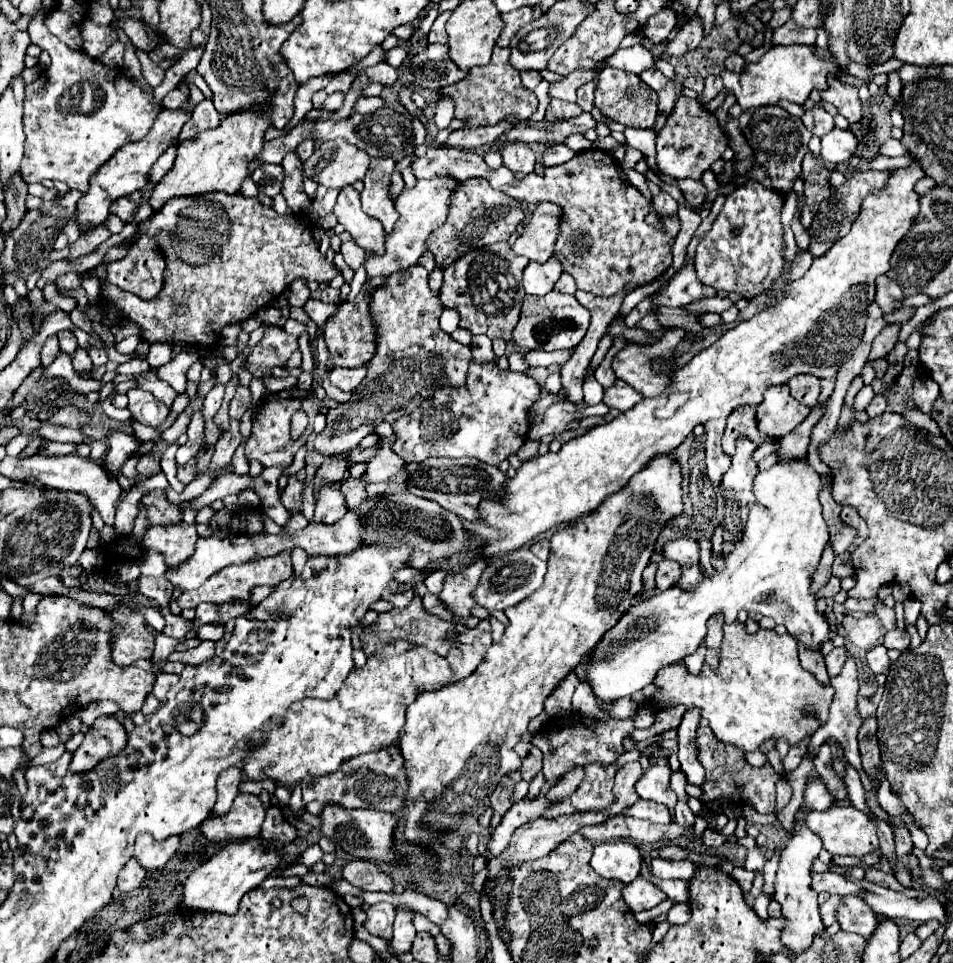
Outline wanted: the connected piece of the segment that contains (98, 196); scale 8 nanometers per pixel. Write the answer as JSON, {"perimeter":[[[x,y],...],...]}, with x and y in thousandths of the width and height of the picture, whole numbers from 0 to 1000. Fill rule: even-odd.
{"perimeter":[[[169,114],[163,123],[163,129],[161,133],[156,135],[156,139],[148,145],[148,147],[137,147],[137,150],[131,150],[129,154],[125,154],[114,166],[112,170],[108,170],[98,187],[93,187],[93,197],[83,206],[81,210],[81,222],[79,222],[79,231],[83,235],[83,239],[89,239],[89,237],[100,237],[104,233],[108,233],[114,224],[114,214],[119,208],[127,206],[127,204],[133,204],[133,201],[140,201],[144,197],[148,197],[150,193],[154,193],[154,181],[158,177],[158,172],[165,168],[165,164],[179,152],[179,145],[188,141],[192,129],[198,125],[200,118],[196,118],[196,114]]]}

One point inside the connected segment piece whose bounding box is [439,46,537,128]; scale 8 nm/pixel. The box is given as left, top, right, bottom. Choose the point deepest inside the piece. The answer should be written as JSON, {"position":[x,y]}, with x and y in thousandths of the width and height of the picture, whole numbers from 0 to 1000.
{"position":[513,97]}

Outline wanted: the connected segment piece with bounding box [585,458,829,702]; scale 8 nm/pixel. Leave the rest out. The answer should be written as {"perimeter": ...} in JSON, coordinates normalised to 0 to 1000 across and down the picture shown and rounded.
{"perimeter":[[[847,476],[830,478],[830,480],[815,480],[807,488],[796,490],[792,494],[792,525],[786,530],[784,544],[780,548],[780,557],[771,565],[769,573],[765,573],[761,582],[761,590],[752,592],[746,600],[738,600],[731,609],[717,613],[712,609],[706,609],[698,615],[687,615],[683,621],[673,623],[664,627],[652,644],[635,656],[631,663],[631,669],[622,673],[618,679],[618,694],[614,696],[614,704],[622,717],[622,721],[633,729],[643,729],[654,723],[662,723],[664,719],[675,717],[685,708],[689,698],[702,690],[715,687],[719,681],[727,679],[740,660],[740,648],[746,640],[757,638],[761,648],[767,648],[773,644],[775,633],[784,636],[796,636],[801,640],[811,642],[815,648],[822,648],[826,656],[841,667],[845,673],[853,675],[859,673],[868,660],[870,660],[870,646],[866,640],[861,640],[855,633],[855,619],[849,615],[851,598],[859,586],[861,573],[868,567],[870,555],[868,546],[861,538],[861,492],[855,490]]]}

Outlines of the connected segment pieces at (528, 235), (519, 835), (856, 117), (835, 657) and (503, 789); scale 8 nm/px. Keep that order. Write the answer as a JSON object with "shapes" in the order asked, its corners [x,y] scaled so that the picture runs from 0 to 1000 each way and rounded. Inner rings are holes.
{"shapes":[[[[563,212],[557,224],[557,233],[538,253],[538,262],[555,268],[557,272],[574,272],[582,260],[589,224],[591,220],[584,212]]],[[[601,845],[599,847],[587,847],[587,849],[580,849],[580,852],[572,852],[572,849],[563,849],[559,854],[553,854],[549,858],[545,858],[534,874],[534,881],[524,889],[524,891],[517,891],[513,895],[513,914],[509,918],[509,922],[513,922],[513,930],[519,935],[519,953],[524,957],[524,964],[526,964],[526,974],[530,978],[534,978],[534,968],[528,964],[528,953],[526,953],[526,941],[530,939],[532,935],[532,928],[536,924],[536,918],[534,918],[534,906],[538,899],[547,897],[547,895],[553,895],[553,893],[563,893],[568,889],[574,889],[580,881],[584,881],[584,876],[589,876],[591,872],[595,872],[599,866],[603,866],[612,856],[608,854],[608,847],[603,849]]],[[[876,79],[870,81],[870,91],[861,96],[861,102],[866,106],[872,106],[882,120],[891,125],[891,129],[897,129],[903,125],[903,106],[899,100],[899,91],[891,87],[882,87]]],[[[874,673],[872,679],[866,681],[866,692],[868,692],[868,698],[872,704],[876,704],[882,698],[882,694],[887,690],[887,679],[889,679],[887,673]]],[[[534,808],[526,810],[528,814],[522,814],[522,818],[517,820],[515,825],[515,837],[517,837],[517,852],[515,852],[515,858],[513,862],[519,862],[524,856],[526,856],[526,849],[528,845],[536,839],[536,818],[538,818],[538,812]]]]}

